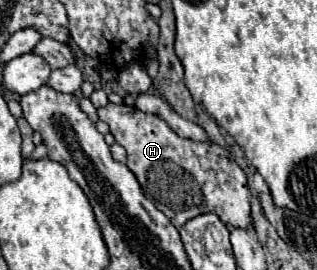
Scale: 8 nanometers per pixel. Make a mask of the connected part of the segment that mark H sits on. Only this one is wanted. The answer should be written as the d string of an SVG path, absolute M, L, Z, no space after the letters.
M105 105L97 109L99 119L105 121L119 145L127 151L127 167L135 173L145 197L163 211L175 227L185 225L199 213L221 207L231 227L249 227L249 187L243 169L235 163L231 153L211 141L191 141L179 137L163 119L147 115L131 105Z

